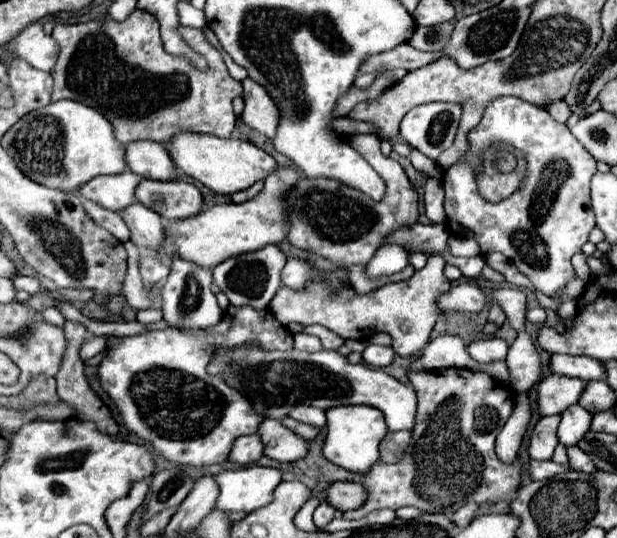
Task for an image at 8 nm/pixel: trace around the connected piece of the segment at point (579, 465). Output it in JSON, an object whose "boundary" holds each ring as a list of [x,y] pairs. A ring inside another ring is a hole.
{"boundary":[[[567,447],[567,457],[569,457],[569,465],[571,465],[571,469],[575,469],[575,471],[591,473],[591,471],[597,469],[597,467],[593,465],[591,457],[589,457],[587,453],[583,453],[579,447]]]}

